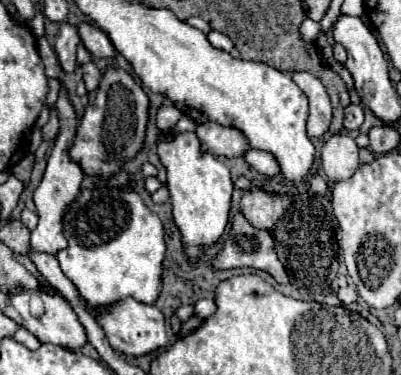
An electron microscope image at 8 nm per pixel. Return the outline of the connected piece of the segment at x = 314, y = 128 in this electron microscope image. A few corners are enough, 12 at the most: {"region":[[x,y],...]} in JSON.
{"region":[[310,72],[292,80],[310,100],[310,138],[324,136],[332,122],[326,88]]}

